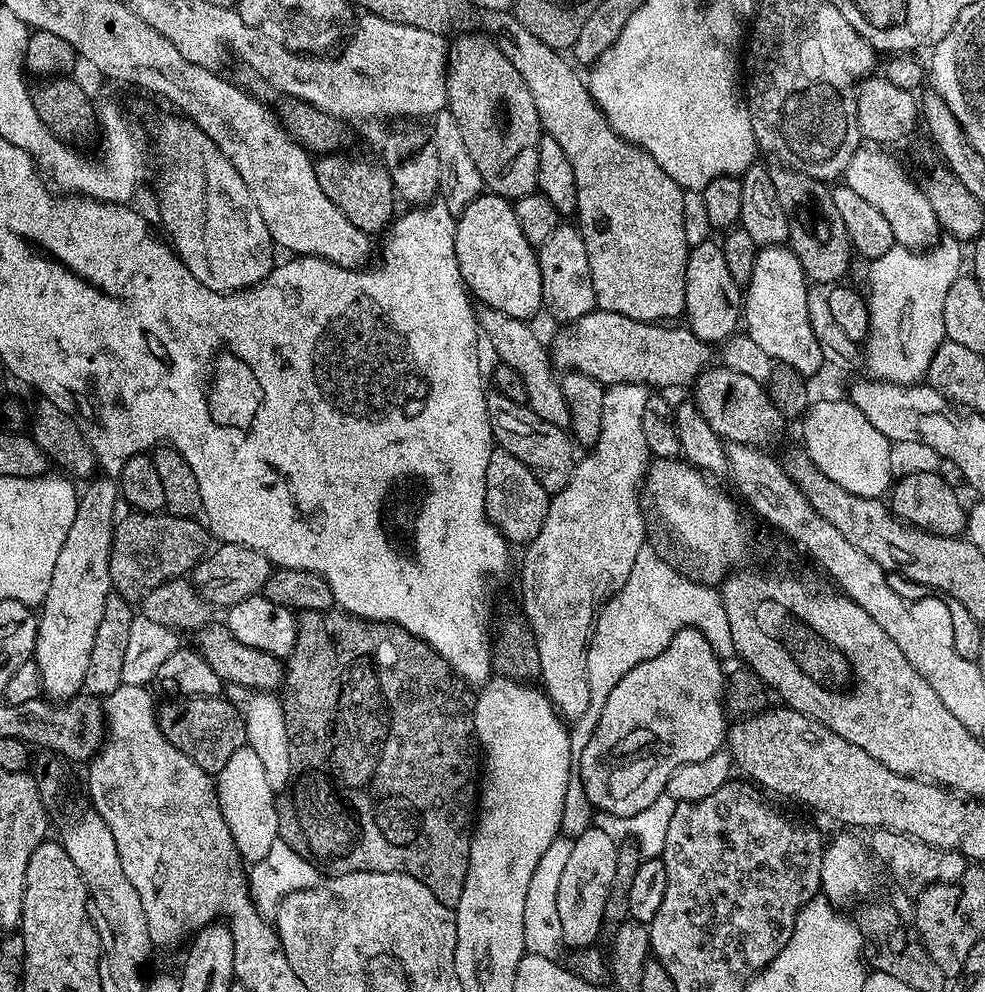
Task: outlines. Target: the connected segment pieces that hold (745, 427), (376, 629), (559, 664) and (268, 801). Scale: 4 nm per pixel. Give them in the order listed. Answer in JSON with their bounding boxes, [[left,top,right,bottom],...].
[[694,366,786,446],[282,610,486,909],[520,384,650,722],[215,747,281,865]]

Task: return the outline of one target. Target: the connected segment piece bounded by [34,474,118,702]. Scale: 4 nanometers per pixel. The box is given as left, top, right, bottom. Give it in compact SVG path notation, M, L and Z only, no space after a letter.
M111 475L101 477L101 480L93 479L93 484L79 493L77 512L70 530L66 530L66 542L58 550L58 562L54 562L50 590L46 590L46 598L38 608L34 659L40 671L43 695L50 701L68 701L83 689L90 649L102 622L104 604L113 591L108 571L112 529L118 516L118 484Z

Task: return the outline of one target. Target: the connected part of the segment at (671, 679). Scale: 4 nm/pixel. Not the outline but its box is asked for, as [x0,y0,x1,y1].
[578,628,730,816]

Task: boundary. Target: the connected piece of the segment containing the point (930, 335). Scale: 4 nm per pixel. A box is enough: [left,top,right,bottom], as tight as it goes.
[862,238,962,385]

